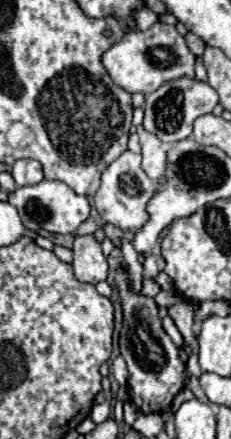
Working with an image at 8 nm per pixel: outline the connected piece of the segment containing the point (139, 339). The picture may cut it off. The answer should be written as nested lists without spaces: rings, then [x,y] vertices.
[[[120,271],[116,283],[122,295],[124,327],[120,331],[120,353],[128,363],[128,395],[142,413],[166,413],[172,399],[182,391],[186,383],[186,363],[180,359],[176,345],[162,329],[158,307],[154,299],[134,295],[130,287],[130,275]]]

